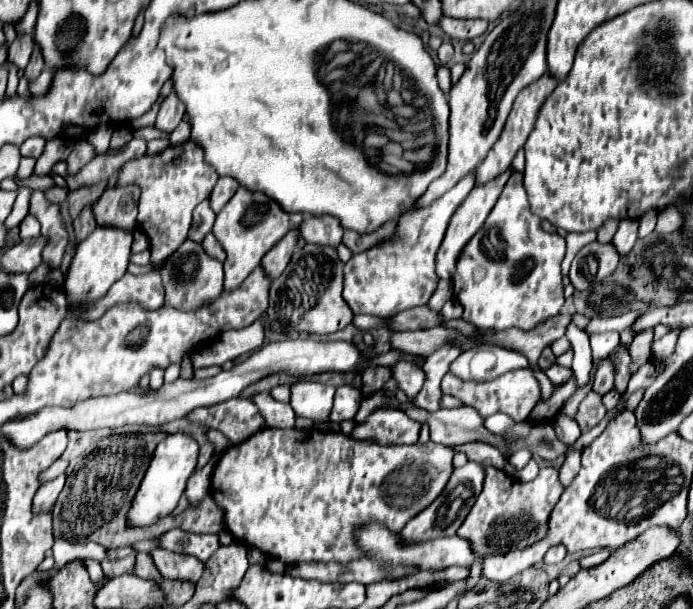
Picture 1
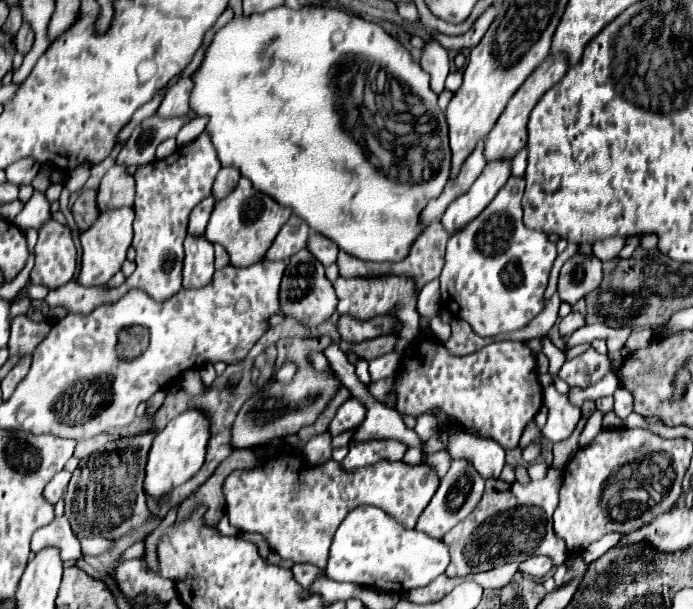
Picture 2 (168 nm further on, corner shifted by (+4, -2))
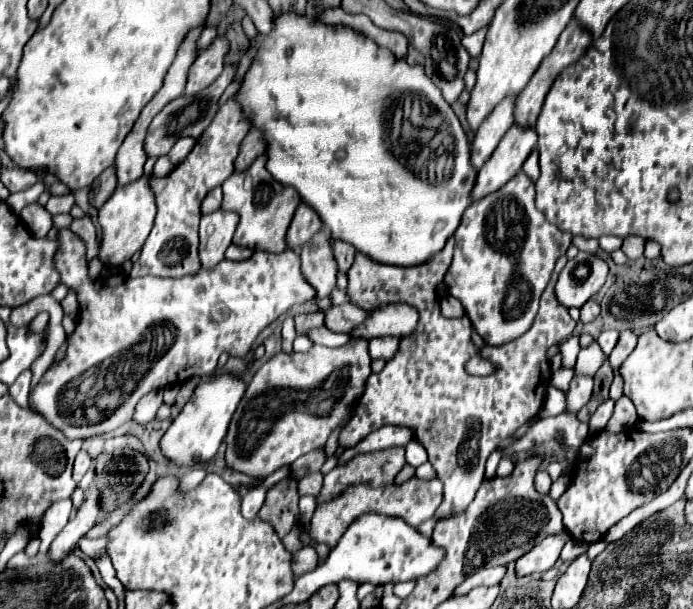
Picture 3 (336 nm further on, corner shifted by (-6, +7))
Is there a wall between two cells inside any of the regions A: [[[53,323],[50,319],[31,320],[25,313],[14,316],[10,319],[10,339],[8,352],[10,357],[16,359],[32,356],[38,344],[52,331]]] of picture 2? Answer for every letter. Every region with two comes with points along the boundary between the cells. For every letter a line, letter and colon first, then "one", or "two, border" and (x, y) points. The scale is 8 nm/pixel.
A: one

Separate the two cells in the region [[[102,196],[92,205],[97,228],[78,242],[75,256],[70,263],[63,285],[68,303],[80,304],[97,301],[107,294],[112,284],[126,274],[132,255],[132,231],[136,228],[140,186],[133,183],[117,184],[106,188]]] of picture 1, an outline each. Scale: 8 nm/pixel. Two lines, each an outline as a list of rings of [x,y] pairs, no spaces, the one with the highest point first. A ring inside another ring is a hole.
[[[117,184],[102,193],[92,205],[98,226],[116,226],[117,229],[133,231],[136,228],[140,186]]]
[[[97,226],[85,240],[78,242],[62,287],[68,303],[77,305],[103,298],[112,284],[126,274],[132,255],[131,246],[132,231],[117,229],[116,226]]]

